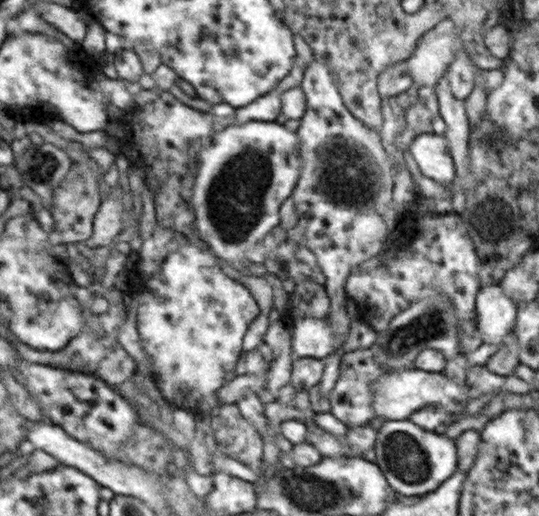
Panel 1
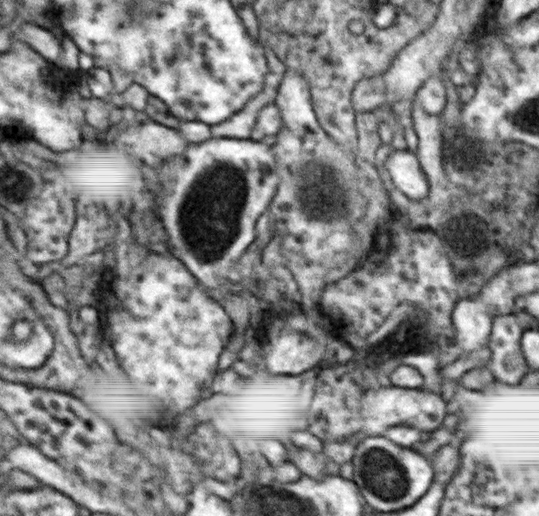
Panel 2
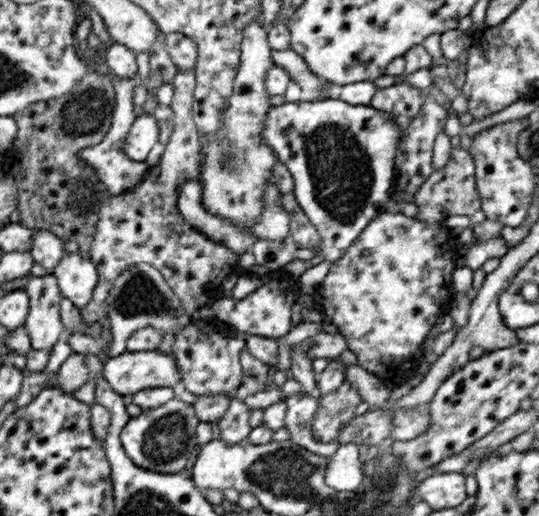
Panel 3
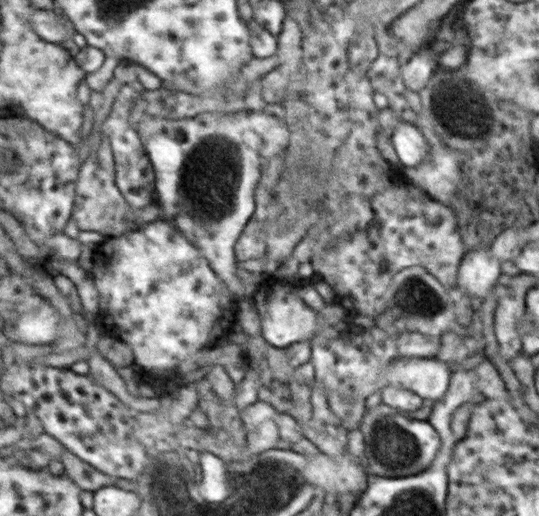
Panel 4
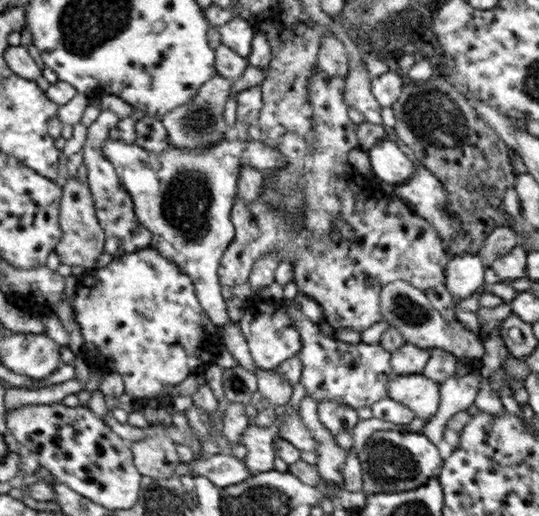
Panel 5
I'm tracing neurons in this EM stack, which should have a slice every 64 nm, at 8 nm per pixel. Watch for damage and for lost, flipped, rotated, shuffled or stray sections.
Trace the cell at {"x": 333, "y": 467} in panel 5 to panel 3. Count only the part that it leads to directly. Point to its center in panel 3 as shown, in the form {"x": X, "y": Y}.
{"x": 234, "y": 425}

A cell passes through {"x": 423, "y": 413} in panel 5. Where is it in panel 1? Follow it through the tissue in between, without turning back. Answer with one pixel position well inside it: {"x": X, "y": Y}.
{"x": 399, "y": 395}

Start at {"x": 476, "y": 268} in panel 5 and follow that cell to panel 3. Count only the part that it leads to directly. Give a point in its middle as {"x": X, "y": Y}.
{"x": 75, "y": 275}

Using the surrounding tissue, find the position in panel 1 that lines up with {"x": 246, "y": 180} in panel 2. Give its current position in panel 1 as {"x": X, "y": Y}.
{"x": 272, "y": 163}

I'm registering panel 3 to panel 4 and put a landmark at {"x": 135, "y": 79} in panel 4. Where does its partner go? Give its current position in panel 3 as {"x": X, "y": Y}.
{"x": 409, "y": 65}

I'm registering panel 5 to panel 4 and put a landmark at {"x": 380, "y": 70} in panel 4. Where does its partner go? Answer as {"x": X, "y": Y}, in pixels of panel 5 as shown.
{"x": 352, "y": 86}

